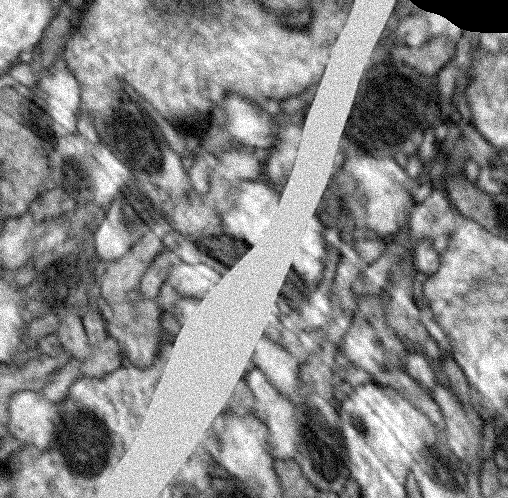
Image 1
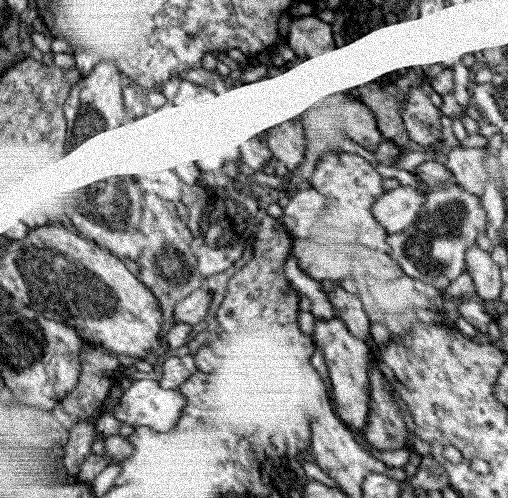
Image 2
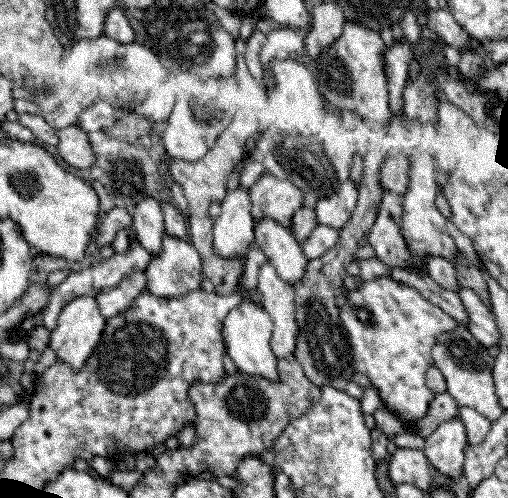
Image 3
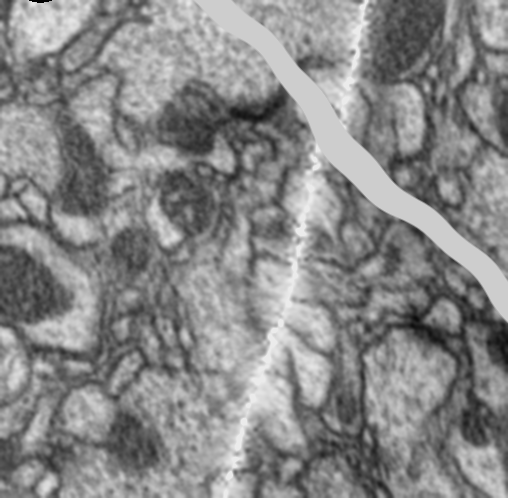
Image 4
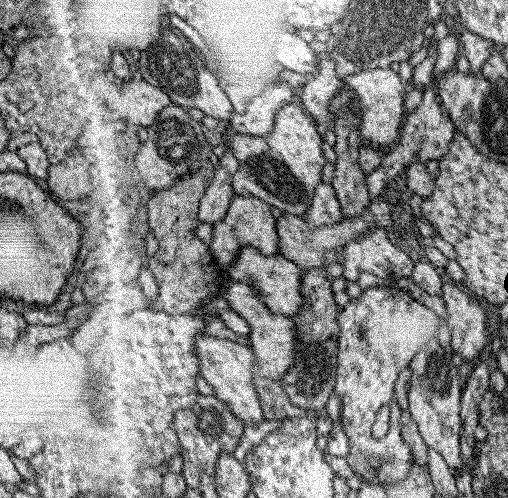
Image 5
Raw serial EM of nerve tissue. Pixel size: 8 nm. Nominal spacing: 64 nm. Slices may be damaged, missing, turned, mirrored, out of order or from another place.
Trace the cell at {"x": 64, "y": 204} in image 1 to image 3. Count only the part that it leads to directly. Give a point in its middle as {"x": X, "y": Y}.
{"x": 100, "y": 116}

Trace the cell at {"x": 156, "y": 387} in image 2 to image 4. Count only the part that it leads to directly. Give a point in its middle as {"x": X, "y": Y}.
{"x": 89, "y": 414}

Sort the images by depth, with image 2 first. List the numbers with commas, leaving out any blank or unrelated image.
2, 4, 5, 1, 3

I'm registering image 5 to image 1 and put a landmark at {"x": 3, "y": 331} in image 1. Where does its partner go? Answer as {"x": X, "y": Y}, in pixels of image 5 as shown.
{"x": 47, "y": 266}

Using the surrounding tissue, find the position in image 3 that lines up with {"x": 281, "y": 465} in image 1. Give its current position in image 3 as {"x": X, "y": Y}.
{"x": 286, "y": 365}

